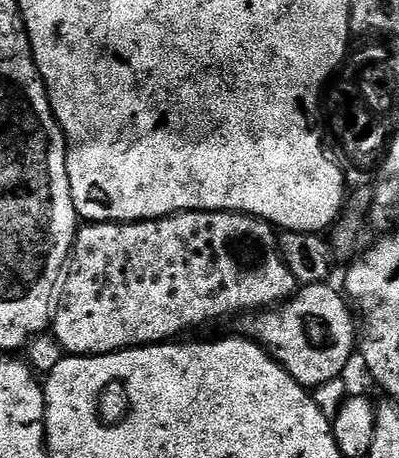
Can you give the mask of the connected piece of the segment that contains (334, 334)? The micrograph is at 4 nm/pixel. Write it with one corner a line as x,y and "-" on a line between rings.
318,282
312,286
300,285
286,302
278,308
267,308
256,313
252,317
255,319
247,326
246,333
268,351
276,362
281,363
285,372
293,376
293,380
308,388
318,388
321,384
340,377
344,373
342,370
351,362
351,354
353,358
357,350
357,318
353,313
352,303
336,290
327,282

